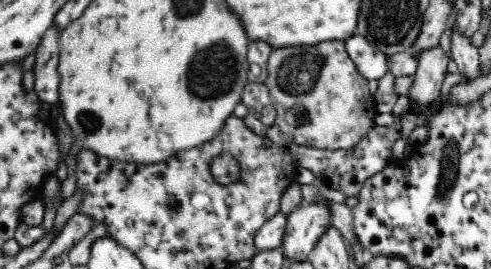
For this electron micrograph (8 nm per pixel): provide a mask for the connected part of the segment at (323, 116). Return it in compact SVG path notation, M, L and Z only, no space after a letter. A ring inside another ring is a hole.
M329 40L312 46L285 47L277 49L269 56L268 76L266 82L270 93L271 103L276 109L277 127L291 141L297 145L322 150L340 150L347 149L357 145L363 139L369 130L375 125L375 116L379 113L376 103L367 86L368 81L362 76L356 68L354 61L349 58L342 40ZM295 105L303 105L307 112L307 121L309 123L288 123L284 121L285 115Z

